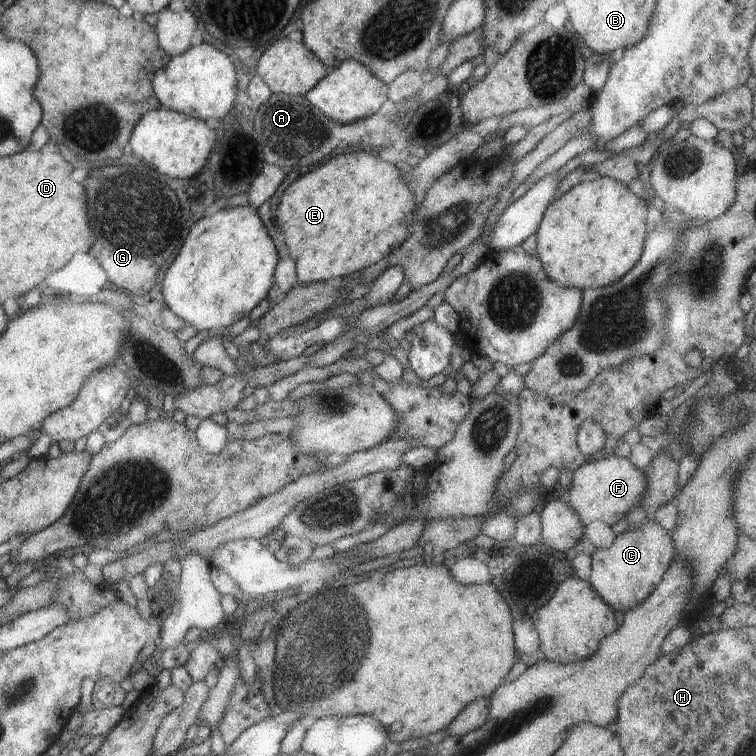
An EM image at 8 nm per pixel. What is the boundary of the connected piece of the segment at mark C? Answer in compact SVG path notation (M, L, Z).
M650 516L637 528L617 534L609 548L593 551L590 555L591 572L587 581L613 612L623 614L629 608L641 604L655 590L666 568L671 564L673 554L671 535Z

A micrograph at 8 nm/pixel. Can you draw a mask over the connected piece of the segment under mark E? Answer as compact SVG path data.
M358 149L333 156L325 164L293 180L279 198L275 218L284 234L289 257L294 260L297 282L309 284L347 277L383 260L405 242L415 209L413 194L394 163L381 160L373 150Z

